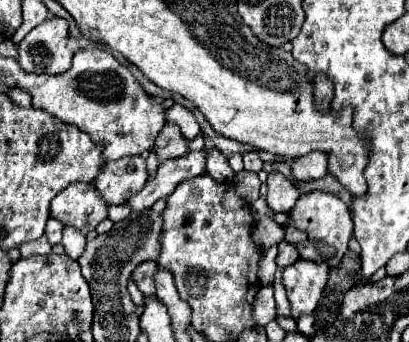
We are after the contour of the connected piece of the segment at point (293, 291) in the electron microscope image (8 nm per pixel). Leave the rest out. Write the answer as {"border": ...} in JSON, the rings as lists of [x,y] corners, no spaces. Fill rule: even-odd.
{"border":[[[298,260],[296,264],[284,268],[282,280],[292,306],[292,318],[302,314],[312,314],[320,302],[320,296],[328,282],[328,264]]]}

